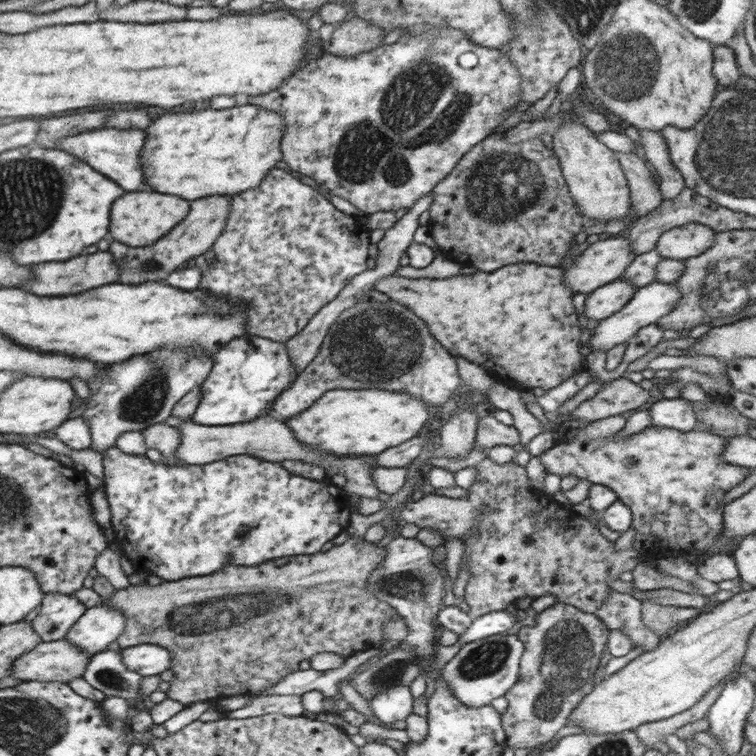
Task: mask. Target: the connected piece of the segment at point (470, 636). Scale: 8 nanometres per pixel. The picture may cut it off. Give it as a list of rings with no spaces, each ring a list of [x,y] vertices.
[[[505,610],[499,612],[489,612],[483,616],[472,618],[472,623],[465,632],[458,635],[459,644],[467,644],[491,635],[508,632],[515,624],[517,618]]]

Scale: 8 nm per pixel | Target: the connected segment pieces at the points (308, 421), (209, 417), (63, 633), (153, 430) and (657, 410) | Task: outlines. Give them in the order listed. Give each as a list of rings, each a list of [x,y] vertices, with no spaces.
[[[333,390],[325,392],[309,412],[285,420],[299,442],[337,456],[376,455],[413,438],[429,418],[428,404],[405,391]]]
[[[255,335],[247,336],[249,338],[233,340],[229,348],[221,348],[221,352],[213,356],[208,378],[199,386],[201,400],[189,417],[192,423],[225,426],[257,419],[272,404],[271,400],[296,378],[295,367],[284,343]]]
[[[46,594],[32,624],[45,642],[53,642],[65,639],[86,611],[73,595]]]
[[[157,423],[141,430],[146,448],[153,448],[163,456],[163,464],[183,464],[174,455],[180,444],[180,432],[177,427],[168,426],[166,423]]]
[[[681,397],[661,399],[646,409],[649,414],[649,427],[673,428],[681,432],[695,430],[695,415],[689,400]]]

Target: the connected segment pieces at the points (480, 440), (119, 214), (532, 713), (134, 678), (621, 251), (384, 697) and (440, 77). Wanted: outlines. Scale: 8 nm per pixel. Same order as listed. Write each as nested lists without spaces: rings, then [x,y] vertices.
[[[489,414],[481,417],[476,424],[474,446],[472,448],[480,447],[486,454],[486,450],[492,446],[505,445],[512,447],[519,442],[518,430],[513,425],[505,426]]]
[[[127,192],[113,206],[111,234],[115,236],[115,240],[129,244],[131,248],[149,246],[155,240],[159,240],[163,234],[167,234],[175,224],[179,224],[187,212],[189,212],[189,204],[177,196],[167,196],[157,192]]]
[[[556,602],[534,616],[533,626],[523,626],[516,633],[525,640],[525,656],[521,656],[519,680],[504,695],[507,708],[500,714],[500,723],[505,733],[505,746],[515,748],[532,748],[547,742],[555,732],[566,725],[571,710],[578,706],[585,694],[593,688],[593,672],[597,668],[601,650],[608,640],[607,630],[603,623],[595,620],[594,614],[581,612],[574,606]]]
[[[121,648],[118,651],[108,650],[93,655],[83,678],[105,696],[124,698],[132,712],[141,703],[142,677],[125,668],[123,657],[124,652]]]
[[[624,234],[610,236],[588,245],[577,257],[574,257],[572,266],[564,269],[562,279],[565,280],[565,284],[573,289],[573,292],[589,294],[596,288],[603,287],[604,284],[613,283],[616,279],[621,278],[635,257],[626,237]]]
[[[405,685],[386,688],[368,701],[373,716],[376,716],[381,724],[403,720],[411,713],[411,703],[411,694]]]
[[[433,27],[426,32],[426,35],[403,33],[393,44],[379,46],[351,58],[339,58],[339,56],[331,56],[323,52],[320,57],[308,60],[307,64],[297,70],[293,78],[289,80],[289,84],[285,84],[285,88],[277,88],[277,92],[267,92],[265,96],[251,96],[249,104],[257,104],[257,107],[261,109],[277,112],[283,118],[285,133],[282,134],[282,151],[284,152],[282,161],[291,171],[308,176],[325,191],[347,200],[357,210],[370,215],[373,212],[395,212],[398,208],[407,210],[416,200],[429,194],[449,172],[455,169],[459,160],[472,147],[487,138],[493,129],[501,124],[504,120],[501,117],[507,117],[505,113],[509,113],[520,102],[518,99],[520,98],[519,80],[520,76],[515,66],[509,62],[505,54],[497,52],[497,49],[471,44],[468,36],[461,32],[461,29]]]

